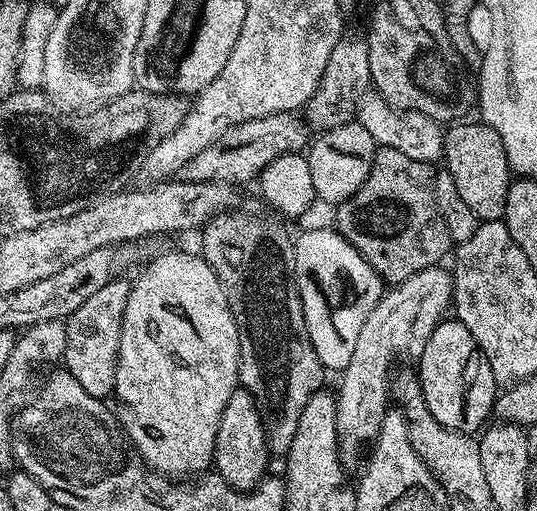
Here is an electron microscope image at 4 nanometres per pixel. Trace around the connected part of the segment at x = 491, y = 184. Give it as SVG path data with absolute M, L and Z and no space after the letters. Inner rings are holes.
M458 120L445 131L442 139L444 168L456 180L456 189L476 212L479 222L497 222L505 219L508 204L508 188L512 181L512 171L504 144L492 127L481 120Z

